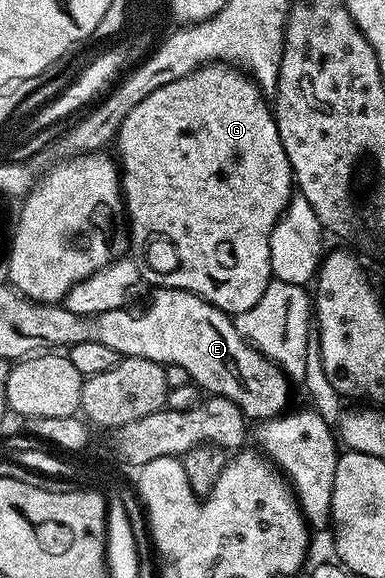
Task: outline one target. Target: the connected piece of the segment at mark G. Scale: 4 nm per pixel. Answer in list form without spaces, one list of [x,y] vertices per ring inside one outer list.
[[[212,62],[194,71],[193,74],[189,74],[186,78],[176,80],[172,84],[164,84],[164,88],[156,88],[156,92],[144,96],[144,100],[140,100],[140,104],[136,104],[136,108],[132,108],[132,112],[128,112],[128,116],[124,116],[124,120],[120,124],[120,128],[116,135],[116,147],[118,146],[116,158],[120,163],[120,181],[122,183],[122,192],[124,195],[124,214],[128,219],[128,246],[138,266],[142,269],[141,281],[146,284],[151,282],[151,287],[154,288],[167,286],[168,288],[180,288],[181,290],[187,290],[193,294],[198,294],[201,298],[208,300],[216,308],[220,308],[224,313],[231,316],[241,316],[244,312],[248,312],[248,308],[252,308],[252,304],[256,304],[256,300],[260,300],[260,296],[264,296],[264,288],[268,288],[268,284],[272,281],[272,275],[270,273],[270,238],[276,232],[278,217],[284,213],[286,205],[289,204],[296,190],[294,173],[290,171],[290,161],[284,152],[284,144],[280,144],[280,132],[276,128],[276,120],[274,119],[267,99],[265,102],[262,98],[265,97],[263,91],[259,90],[257,83],[252,81],[249,77],[246,77],[239,69],[236,69],[230,64]]]

